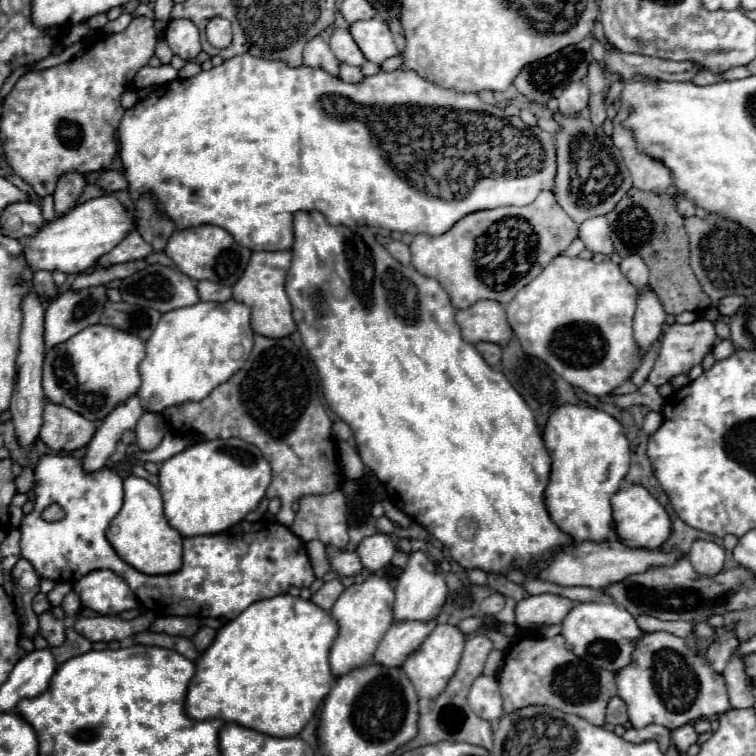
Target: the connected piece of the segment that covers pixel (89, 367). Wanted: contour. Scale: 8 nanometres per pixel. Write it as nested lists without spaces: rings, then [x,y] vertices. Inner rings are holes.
[[[92,325],[92,329],[84,329],[76,333],[76,337],[70,337],[64,341],[64,345],[56,345],[56,349],[46,351],[44,361],[44,377],[42,377],[42,389],[48,401],[56,401],[58,405],[64,405],[88,421],[100,421],[104,419],[118,403],[122,403],[126,397],[134,395],[140,387],[140,373],[138,367],[144,359],[144,343],[138,337],[132,337],[132,333],[120,333],[118,329],[112,329],[108,325]]]

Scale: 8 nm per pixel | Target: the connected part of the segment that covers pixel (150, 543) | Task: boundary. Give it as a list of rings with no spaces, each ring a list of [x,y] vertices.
[[[130,475],[124,479],[124,507],[112,519],[106,537],[128,565],[146,575],[176,573],[182,565],[182,535],[168,525],[158,487],[142,477]]]

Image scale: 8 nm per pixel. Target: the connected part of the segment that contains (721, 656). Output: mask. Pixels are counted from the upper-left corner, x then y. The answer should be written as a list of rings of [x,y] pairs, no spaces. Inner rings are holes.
[[[730,629],[724,631],[724,637],[720,637],[718,641],[712,643],[712,649],[708,651],[708,657],[712,657],[712,669],[716,673],[722,673],[728,657],[738,649],[738,645],[740,645],[740,641],[734,635],[734,631],[730,631]]]

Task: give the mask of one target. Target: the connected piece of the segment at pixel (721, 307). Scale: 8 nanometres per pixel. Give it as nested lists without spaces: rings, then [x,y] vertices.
[[[724,297],[724,299],[720,299],[718,301],[718,311],[722,313],[722,315],[730,315],[732,317],[732,313],[736,313],[736,309],[742,305],[742,297]]]

